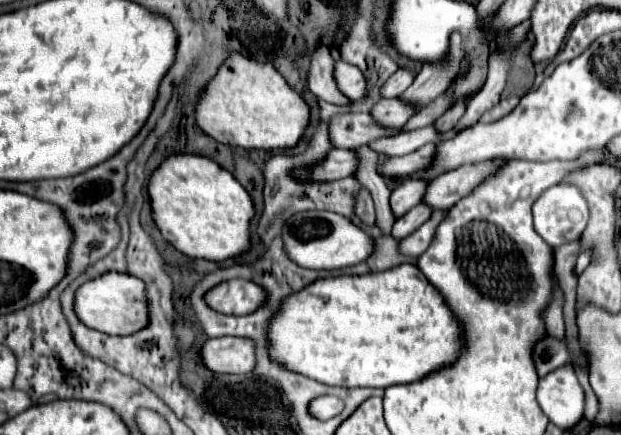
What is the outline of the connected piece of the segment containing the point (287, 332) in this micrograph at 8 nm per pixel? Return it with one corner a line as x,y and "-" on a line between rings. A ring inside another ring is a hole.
411,264
365,276
315,280
301,292
289,296
269,324
269,352
273,360
317,382
347,388
389,388
417,382
435,370
455,364
461,352
461,340
461,322
449,310
443,294

